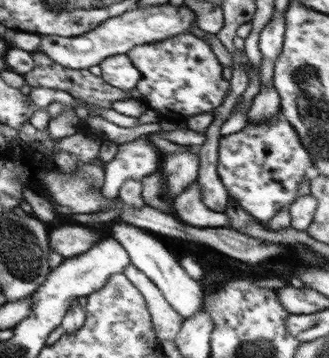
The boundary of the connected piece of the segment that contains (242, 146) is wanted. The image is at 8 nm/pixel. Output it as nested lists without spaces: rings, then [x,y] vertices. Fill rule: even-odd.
[[[281,111],[271,122],[249,122],[240,132],[221,136],[219,140],[217,173],[220,180],[225,184],[230,197],[234,197],[250,216],[265,224],[281,208],[294,202],[303,176],[311,176],[313,172],[310,154]]]

